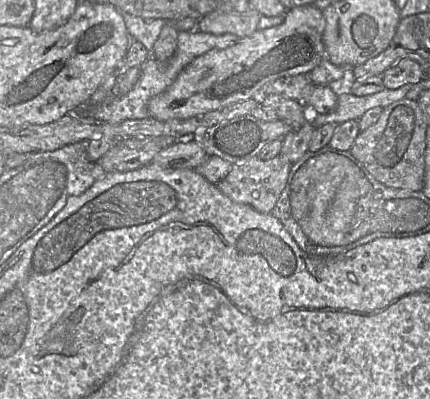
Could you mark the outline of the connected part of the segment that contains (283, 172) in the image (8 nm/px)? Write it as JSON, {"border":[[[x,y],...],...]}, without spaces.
{"border":[[[280,155],[270,160],[255,156],[243,164],[232,164],[229,174],[217,187],[235,203],[249,205],[261,213],[270,213],[286,185],[291,164]]]}

